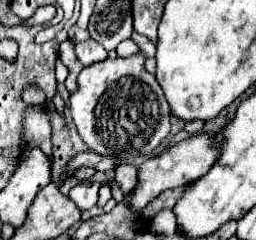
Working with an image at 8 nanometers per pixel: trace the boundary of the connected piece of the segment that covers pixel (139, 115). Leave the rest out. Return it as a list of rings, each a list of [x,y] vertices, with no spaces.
[[[136,53],[126,59],[122,59],[122,57],[104,59],[100,63],[92,63],[88,67],[84,67],[78,75],[78,91],[70,95],[68,107],[70,107],[70,115],[72,115],[72,121],[74,121],[80,137],[98,155],[132,161],[132,159],[152,153],[170,131],[170,105],[168,105],[164,91],[158,85],[156,77],[146,71],[144,61],[146,61],[144,53]]]

